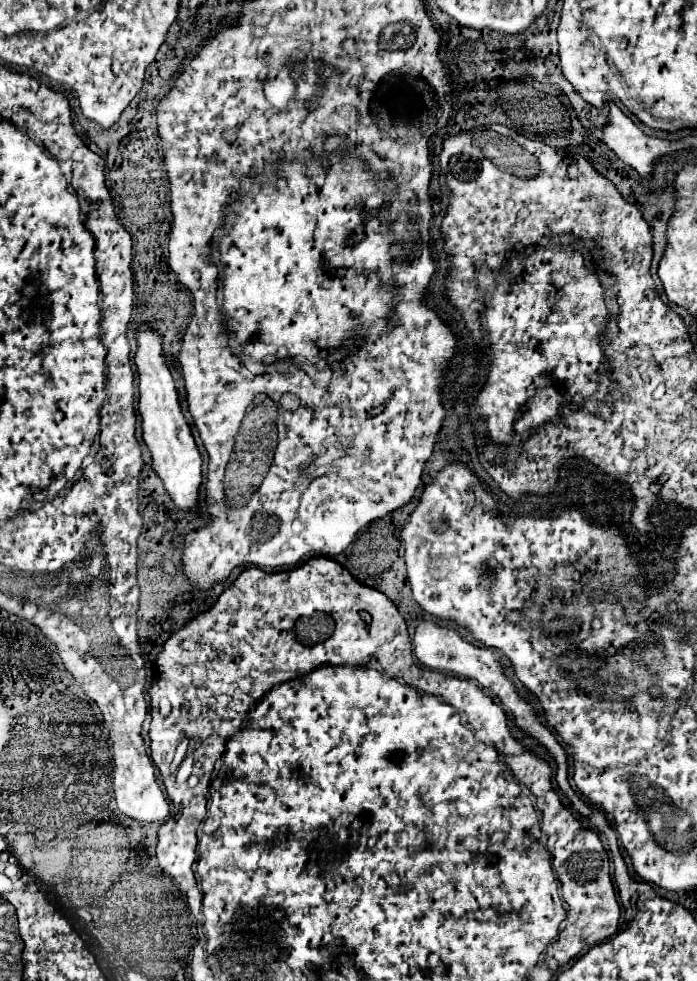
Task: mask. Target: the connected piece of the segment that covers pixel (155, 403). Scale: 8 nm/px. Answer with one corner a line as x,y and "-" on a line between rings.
140,327
138,331
138,351
136,351
136,367
138,367
138,387
140,387
140,401
138,411
142,417
142,437
152,453
152,469
162,479
166,493
174,501
174,505
188,513
198,513
200,501
200,485
202,485
202,459
190,427
182,415
178,393
174,387
174,379
164,363
162,357
162,343
156,331
148,327

